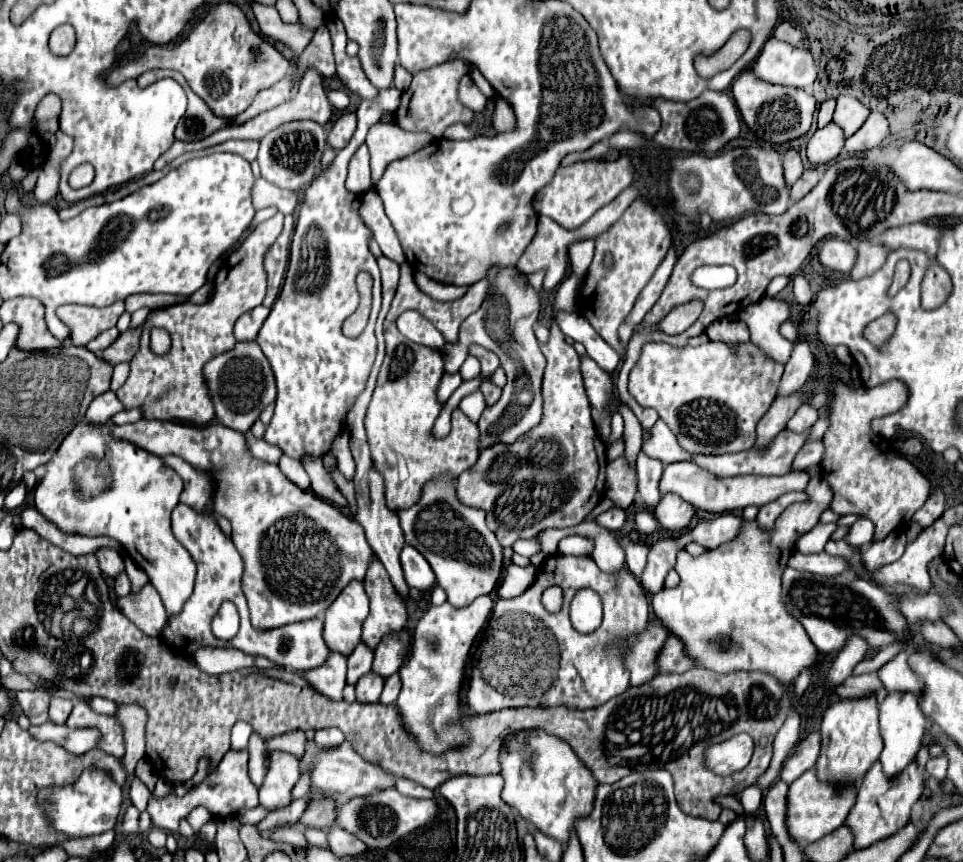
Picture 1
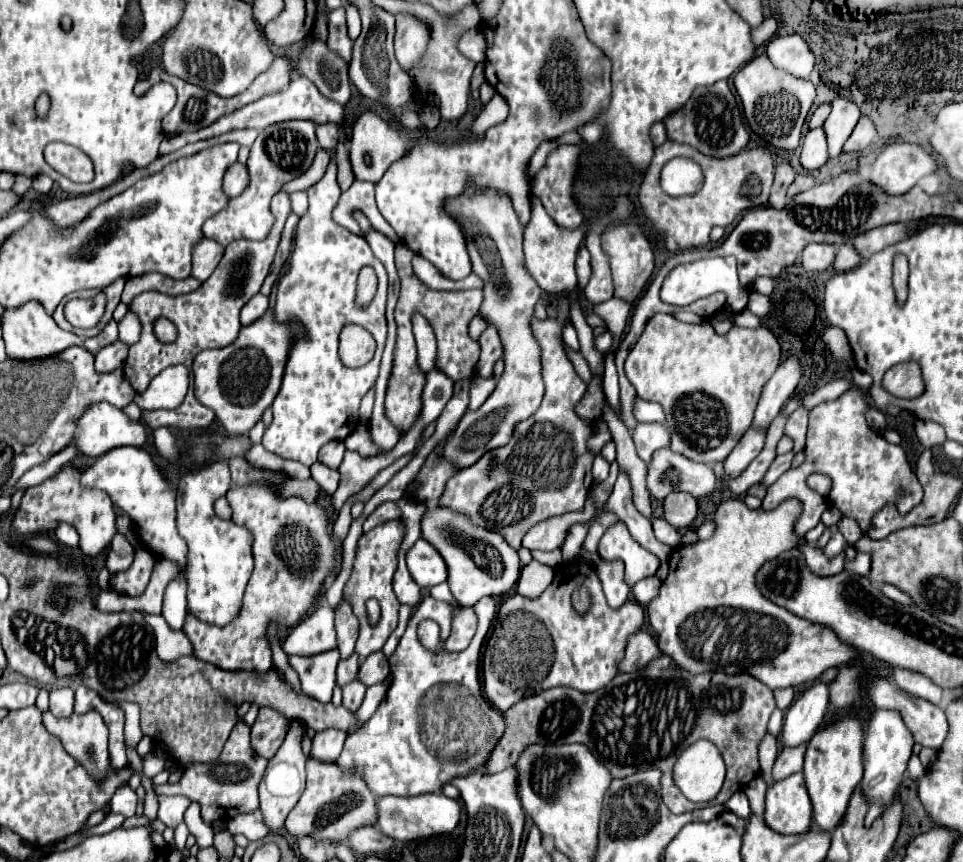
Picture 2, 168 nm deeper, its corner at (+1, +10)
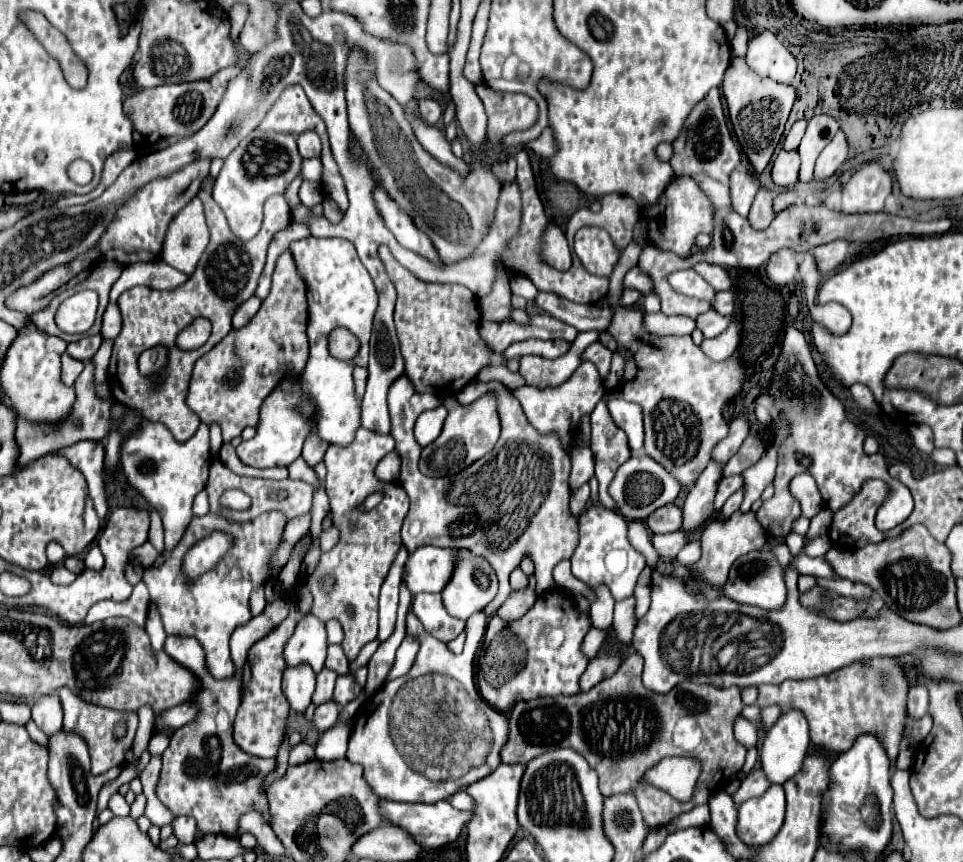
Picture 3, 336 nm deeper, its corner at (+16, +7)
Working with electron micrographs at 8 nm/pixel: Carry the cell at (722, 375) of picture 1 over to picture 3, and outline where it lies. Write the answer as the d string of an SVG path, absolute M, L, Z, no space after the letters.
M630 243L622 255L620 263L616 263L616 271L610 275L610 291L606 295L610 307L614 307L614 321L608 327L608 333L618 343L618 353L626 359L624 369L624 381L622 381L622 397L642 405L644 409L644 453L652 459L656 459L678 483L682 483L682 489L690 487L698 475L704 471L704 467L710 463L712 447L726 437L728 423L722 417L722 409L738 397L742 383L744 383L744 367L738 357L730 357L726 361L710 361L698 345L694 345L690 335L682 337L654 337L642 329L642 313L638 309L622 307L622 291L624 291L624 275L626 271L638 261L642 247L636 243Z

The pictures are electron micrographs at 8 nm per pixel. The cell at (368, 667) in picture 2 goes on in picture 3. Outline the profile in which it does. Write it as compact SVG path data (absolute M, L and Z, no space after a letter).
M352 673L344 675L344 677L338 677L336 679L336 689L334 689L334 701L338 705L346 705L350 701L354 701L358 697L358 693L362 691L362 687L354 681Z

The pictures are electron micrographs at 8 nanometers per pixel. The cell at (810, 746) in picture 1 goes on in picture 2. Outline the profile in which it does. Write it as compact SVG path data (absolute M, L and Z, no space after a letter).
M803 744L803 748L783 748L777 756L775 766L773 766L775 780L783 780L795 772L801 772L805 750L807 750L807 744Z

